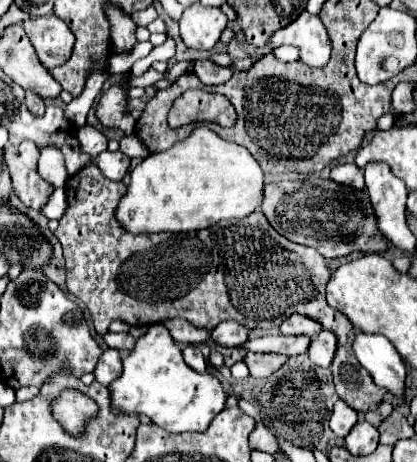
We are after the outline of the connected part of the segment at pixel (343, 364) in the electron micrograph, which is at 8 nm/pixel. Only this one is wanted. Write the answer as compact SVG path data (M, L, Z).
M95 163L85 165L79 173L67 179L69 195L67 195L67 211L59 219L59 227L55 231L55 237L63 245L63 255L67 261L67 289L79 297L91 317L97 335L105 335L109 331L111 321L121 319L131 327L143 327L151 323L161 323L171 317L187 319L195 327L215 329L221 321L233 319L241 325L247 325L249 329L271 329L279 327L285 317L291 313L307 315L321 323L323 329L333 331L339 339L337 355L331 363L333 381L337 395L351 405L355 411L365 413L369 409L375 409L387 395L387 389L377 387L367 373L355 361L353 349L351 349L351 337L353 337L353 325L351 321L337 309L329 307L325 301L325 285L331 277L329 263L323 255L319 255L315 249L291 243L289 239L281 237L265 219L261 209L253 211L245 219L229 219L221 221L213 227L207 227L203 231L189 231L189 233L129 233L115 217L115 209L119 205L119 199L127 193L127 187L123 181L111 181L107 179Z

